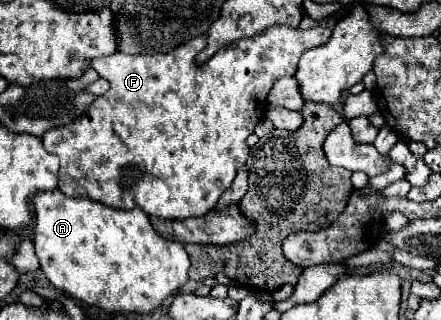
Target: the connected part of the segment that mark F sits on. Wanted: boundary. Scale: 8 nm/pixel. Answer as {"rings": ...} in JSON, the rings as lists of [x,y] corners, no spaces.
{"rings":[[[273,25],[273,27],[265,29],[263,33],[259,33],[257,37],[235,41],[233,45],[217,51],[213,55],[213,59],[207,63],[207,65],[217,67],[217,71],[205,71],[205,65],[197,65],[195,63],[195,55],[205,47],[205,35],[197,37],[193,41],[187,41],[185,45],[177,47],[173,53],[167,53],[167,55],[125,55],[125,53],[115,53],[115,55],[109,55],[109,57],[93,59],[91,67],[99,73],[99,77],[103,77],[103,79],[107,79],[111,83],[111,89],[105,95],[101,95],[101,97],[97,97],[93,101],[93,105],[89,107],[87,115],[83,115],[81,119],[77,119],[77,121],[73,121],[69,125],[63,125],[63,127],[57,127],[57,129],[49,129],[41,137],[45,149],[61,159],[63,177],[59,181],[59,191],[63,191],[69,197],[87,197],[87,199],[99,201],[99,203],[103,203],[107,207],[113,207],[113,209],[133,209],[133,207],[139,207],[149,217],[153,215],[153,217],[169,219],[169,221],[181,221],[181,219],[207,215],[217,205],[217,199],[223,195],[223,191],[233,183],[233,179],[237,175],[237,169],[241,169],[245,165],[247,157],[249,157],[249,147],[247,147],[245,139],[263,121],[265,99],[267,99],[267,93],[269,93],[271,85],[279,77],[295,75],[297,61],[299,61],[301,53],[307,51],[307,49],[313,49],[317,45],[323,45],[329,37],[331,37],[331,29],[329,27],[313,27],[313,29],[305,29],[303,31],[303,29],[293,29],[293,27],[285,27],[285,25]]]}

